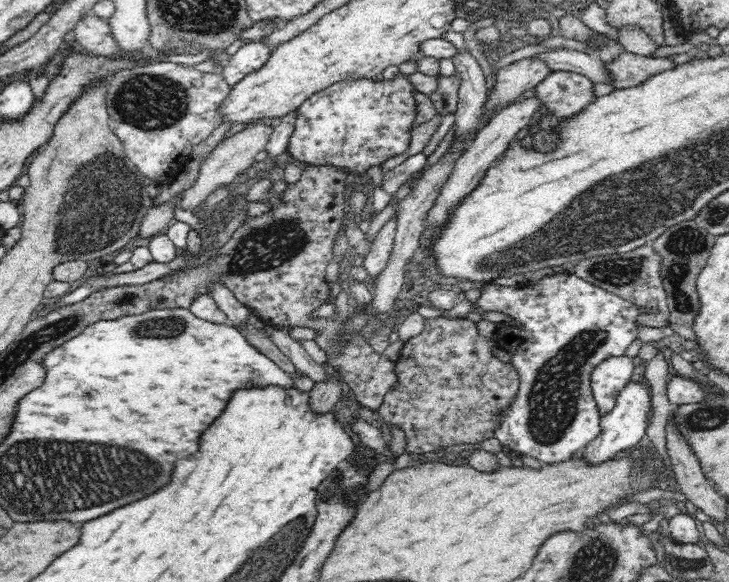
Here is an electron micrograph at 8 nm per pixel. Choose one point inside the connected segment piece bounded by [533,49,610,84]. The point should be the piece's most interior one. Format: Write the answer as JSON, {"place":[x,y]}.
{"place":[591,67]}

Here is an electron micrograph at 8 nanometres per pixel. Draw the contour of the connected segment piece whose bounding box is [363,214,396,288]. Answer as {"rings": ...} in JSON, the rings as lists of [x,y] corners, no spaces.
{"rings":[[[396,214],[378,231],[370,243],[368,254],[365,256],[364,267],[367,270],[369,288],[373,287],[377,276],[388,266],[390,253],[396,234]]]}

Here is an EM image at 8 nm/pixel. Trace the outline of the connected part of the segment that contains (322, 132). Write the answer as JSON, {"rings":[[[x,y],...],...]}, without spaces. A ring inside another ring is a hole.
{"rings":[[[399,72],[391,81],[386,81],[381,76],[340,80],[313,94],[297,109],[295,130],[286,153],[299,166],[338,167],[346,176],[361,176],[370,167],[382,166],[386,160],[402,156],[410,146],[410,138],[414,132],[412,122],[416,114],[420,113],[420,106],[415,105],[412,97],[412,93],[416,91],[415,86],[411,86],[407,76]]]}

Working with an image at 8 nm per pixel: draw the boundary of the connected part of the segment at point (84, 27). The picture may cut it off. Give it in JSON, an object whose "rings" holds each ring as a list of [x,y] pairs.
{"rings":[[[92,12],[86,13],[73,28],[75,40],[82,51],[104,57],[121,57],[117,40],[111,33],[109,23]]]}

